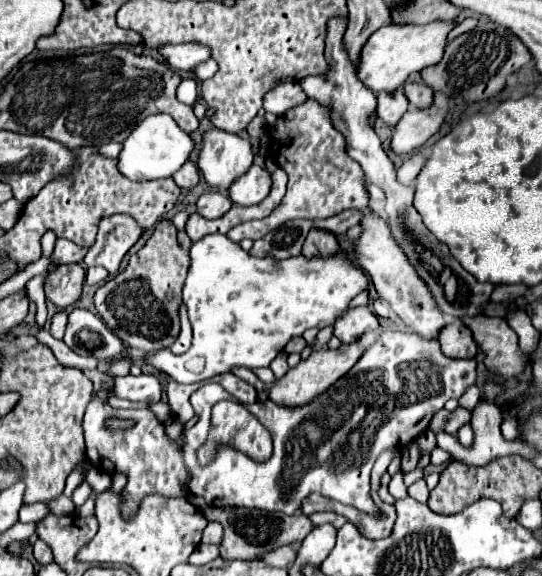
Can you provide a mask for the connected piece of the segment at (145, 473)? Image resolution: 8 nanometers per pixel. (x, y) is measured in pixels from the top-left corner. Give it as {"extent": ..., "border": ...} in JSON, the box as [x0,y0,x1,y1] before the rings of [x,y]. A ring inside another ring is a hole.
{"extent":[84,398,192,518],"border":[[[92,398],[84,414],[84,438],[86,456],[94,466],[100,466],[108,474],[126,474],[128,482],[120,492],[120,512],[124,518],[134,518],[140,502],[150,494],[174,498],[184,498],[188,494],[192,474],[184,464],[184,452],[180,448],[184,446],[184,434],[172,440],[150,410],[116,410],[98,398]],[[110,418],[134,420],[134,426],[112,430],[106,426],[106,420]]]}

